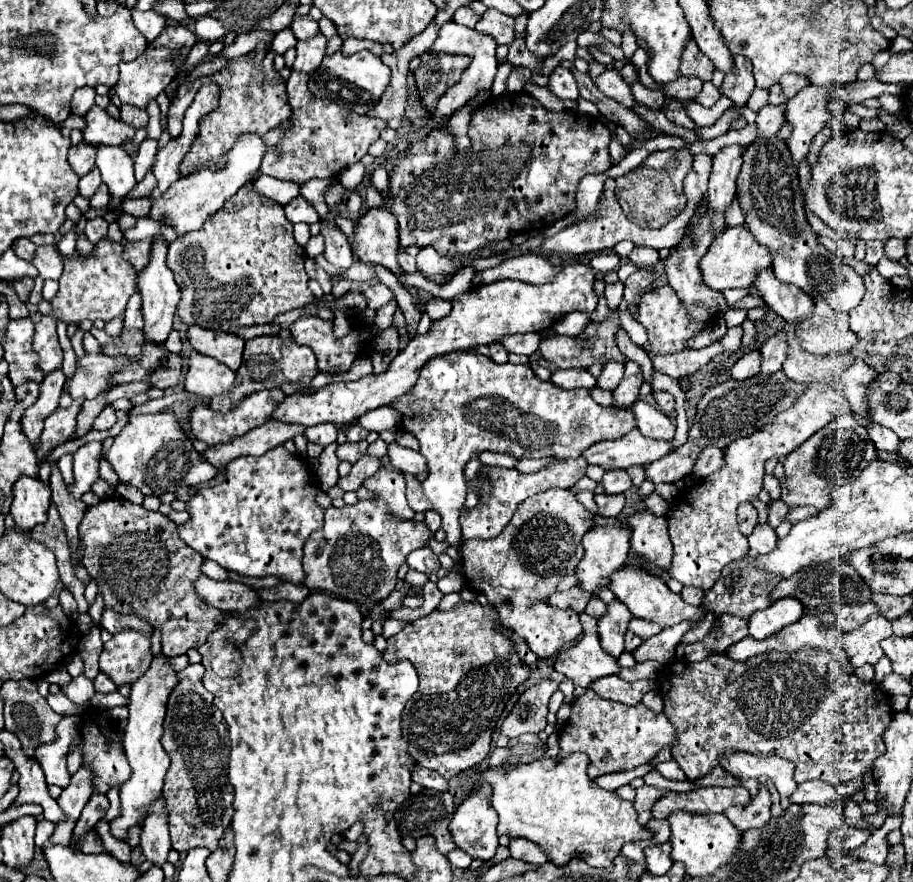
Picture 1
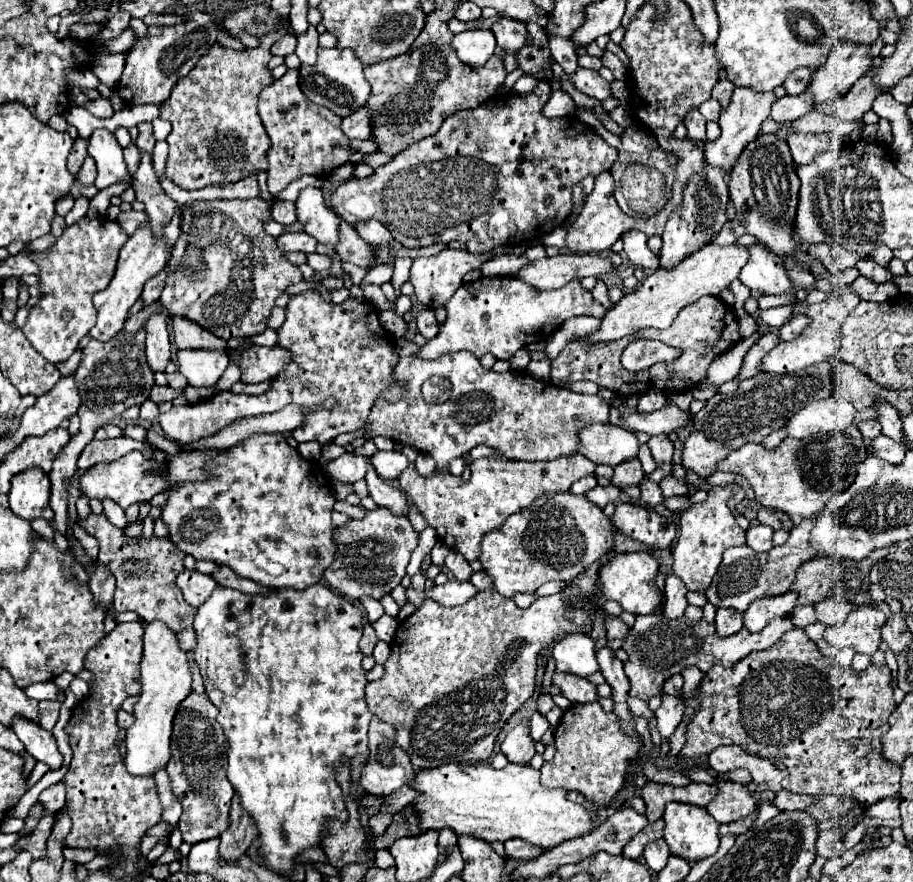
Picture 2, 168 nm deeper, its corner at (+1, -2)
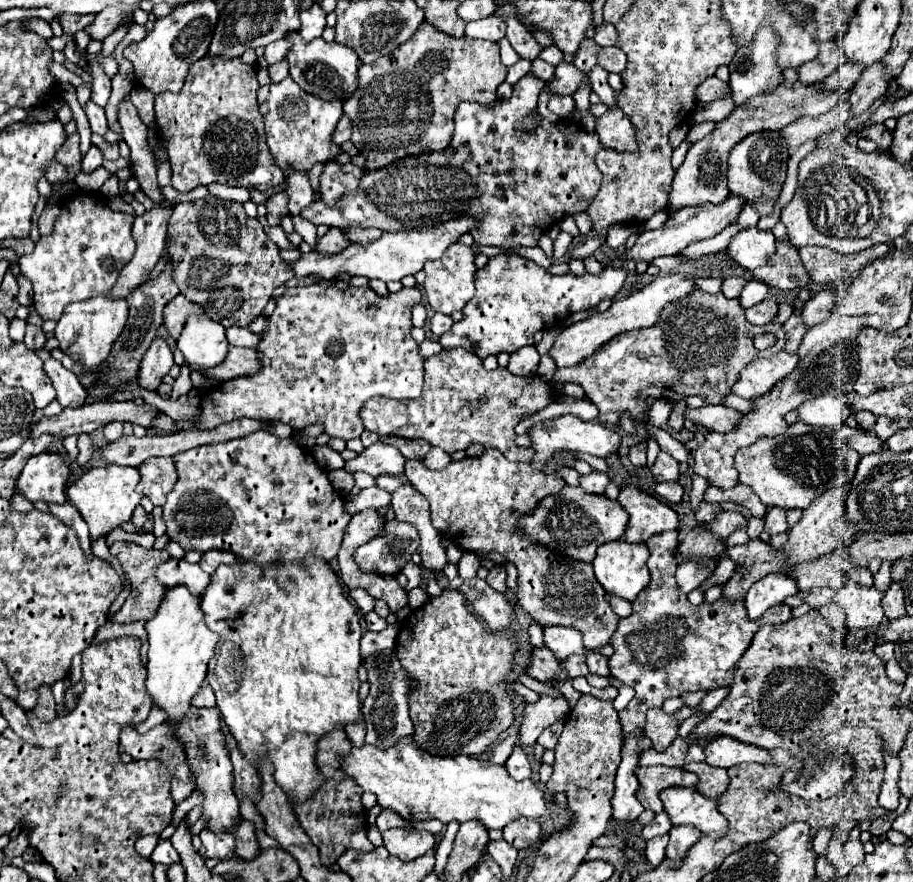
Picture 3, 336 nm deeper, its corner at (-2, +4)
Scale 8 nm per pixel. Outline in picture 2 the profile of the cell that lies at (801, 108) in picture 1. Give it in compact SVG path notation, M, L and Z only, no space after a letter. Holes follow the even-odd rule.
M838 40L828 56L828 62L816 70L810 82L808 90L814 94L814 104L846 94L856 80L870 72L872 60L874 56L870 54L870 46Z

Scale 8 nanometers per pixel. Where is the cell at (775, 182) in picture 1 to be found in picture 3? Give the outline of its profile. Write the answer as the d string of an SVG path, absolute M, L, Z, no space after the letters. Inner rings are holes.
M755 132L743 138L729 156L729 190L735 196L741 196L751 204L761 216L769 216L779 202L785 178L787 178L789 146L781 132Z

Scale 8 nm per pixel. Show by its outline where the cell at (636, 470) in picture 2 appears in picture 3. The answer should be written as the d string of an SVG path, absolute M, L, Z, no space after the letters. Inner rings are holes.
M641 442L641 444L637 444L637 446L633 446L633 448L629 450L627 458L629 458L635 466L645 466L645 450L647 450L647 444Z

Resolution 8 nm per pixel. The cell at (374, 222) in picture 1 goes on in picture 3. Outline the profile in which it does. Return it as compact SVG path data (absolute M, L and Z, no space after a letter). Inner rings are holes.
M333 226L323 238L317 238L317 252L321 254L337 254L349 246L349 238L345 230Z

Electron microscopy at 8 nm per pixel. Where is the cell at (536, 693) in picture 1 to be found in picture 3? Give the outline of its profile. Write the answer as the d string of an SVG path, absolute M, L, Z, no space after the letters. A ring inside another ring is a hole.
M519 746L513 748L513 754L509 756L509 760L505 762L507 772L515 778L515 780L523 780L531 776L531 760L527 756L525 750L521 750Z

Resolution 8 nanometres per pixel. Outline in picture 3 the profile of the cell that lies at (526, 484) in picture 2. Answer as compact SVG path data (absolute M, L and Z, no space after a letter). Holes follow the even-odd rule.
M485 450L481 456L477 458L465 458L461 462L451 462L447 468L443 470L431 470L425 466L423 458L413 458L405 462L405 478L409 480L409 484L419 490L431 506L431 522L433 528L439 530L443 536L447 536L451 540L451 544L461 546L465 552L471 554L489 554L489 552L501 552L511 564L515 564L515 568L519 570L519 592L517 592L517 602L523 610L527 610L535 622L539 622L541 626L567 626L567 628L575 628L583 634L583 642L589 650L593 648L601 648L605 644L609 644L609 638L613 636L613 630L617 630L617 622L621 620L617 614L613 614L609 602L605 600L605 590L601 588L601 584L597 582L591 564L585 562L577 562L577 560L569 560L569 558L561 558L555 556L553 552L549 552L547 548L541 548L541 544L529 542L527 538L519 536L515 530L517 524L517 516L523 512L529 512L535 508L535 504L549 496L549 494L557 494L565 482L563 478L557 474L557 470L571 466L577 462L579 458L573 456L571 452L557 452L557 456L553 456L541 470L535 470L531 464L523 464L523 462L509 462L499 450ZM553 460L557 460L557 466L551 474L545 472L545 466L549 466Z

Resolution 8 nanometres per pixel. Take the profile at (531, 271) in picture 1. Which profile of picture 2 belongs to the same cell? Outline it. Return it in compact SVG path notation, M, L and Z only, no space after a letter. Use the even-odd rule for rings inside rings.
M558 254L554 258L534 260L526 268L522 268L516 276L526 280L530 286L538 290L554 290L562 288L574 278L598 276L614 272L610 258L600 254Z

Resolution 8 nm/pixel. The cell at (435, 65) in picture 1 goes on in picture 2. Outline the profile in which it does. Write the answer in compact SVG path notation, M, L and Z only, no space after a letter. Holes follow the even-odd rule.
M426 44L424 48L414 48L402 56L374 64L374 78L366 78L372 92L364 106L370 110L372 140L378 152L394 158L410 144L434 136L454 112L476 108L492 98L507 74L504 62L496 54L482 68L472 68L456 56L452 46L436 44Z

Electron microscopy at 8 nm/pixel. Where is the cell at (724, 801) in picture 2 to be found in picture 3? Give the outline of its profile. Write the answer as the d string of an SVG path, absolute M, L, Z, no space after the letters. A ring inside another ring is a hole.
M691 762L685 766L685 770L695 772L699 776L699 792L711 800L715 800L719 804L721 794L727 790L729 786L729 778L727 778L727 770L725 768L715 768L709 766L707 762Z

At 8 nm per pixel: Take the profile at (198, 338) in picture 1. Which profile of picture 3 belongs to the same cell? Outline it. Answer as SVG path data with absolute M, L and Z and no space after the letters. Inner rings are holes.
M183 294L175 296L167 306L165 306L165 328L167 332L171 334L171 338L179 338L181 336L181 330L187 322L187 318L195 314L195 316L201 316L203 310L201 306L197 306L195 302L187 300Z

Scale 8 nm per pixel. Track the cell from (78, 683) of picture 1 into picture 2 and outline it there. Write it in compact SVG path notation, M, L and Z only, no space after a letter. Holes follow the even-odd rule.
M54 682L50 684L34 684L30 688L26 688L26 696L34 698L34 700L56 700L56 692L58 692L58 686Z

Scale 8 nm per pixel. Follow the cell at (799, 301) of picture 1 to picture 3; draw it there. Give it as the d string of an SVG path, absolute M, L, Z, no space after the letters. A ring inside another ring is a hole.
M747 228L741 230L729 244L727 254L745 270L755 270L765 266L769 262L769 256L773 256L777 250L777 242L771 230L759 230L759 228Z

